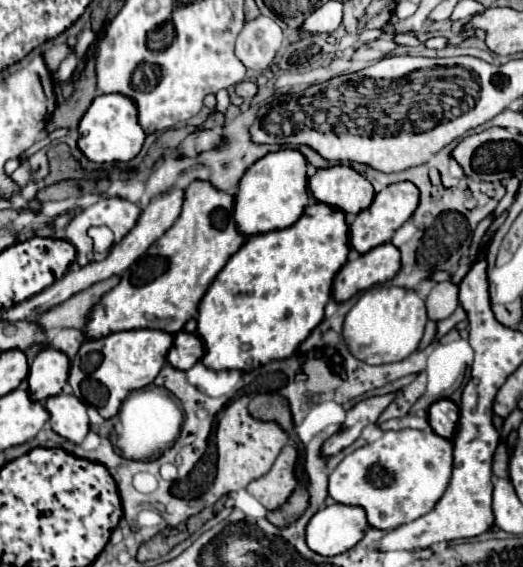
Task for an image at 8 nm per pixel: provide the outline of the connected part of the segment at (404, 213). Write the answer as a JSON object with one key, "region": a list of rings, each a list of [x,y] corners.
{"region":[[[397,182],[397,184],[391,184],[391,186],[383,188],[379,194],[375,194],[371,206],[361,210],[355,216],[355,220],[349,224],[351,248],[357,250],[359,254],[365,254],[365,252],[369,252],[371,248],[375,248],[379,244],[389,242],[391,236],[395,234],[395,230],[411,218],[417,204],[419,204],[419,190],[411,182]]]}

